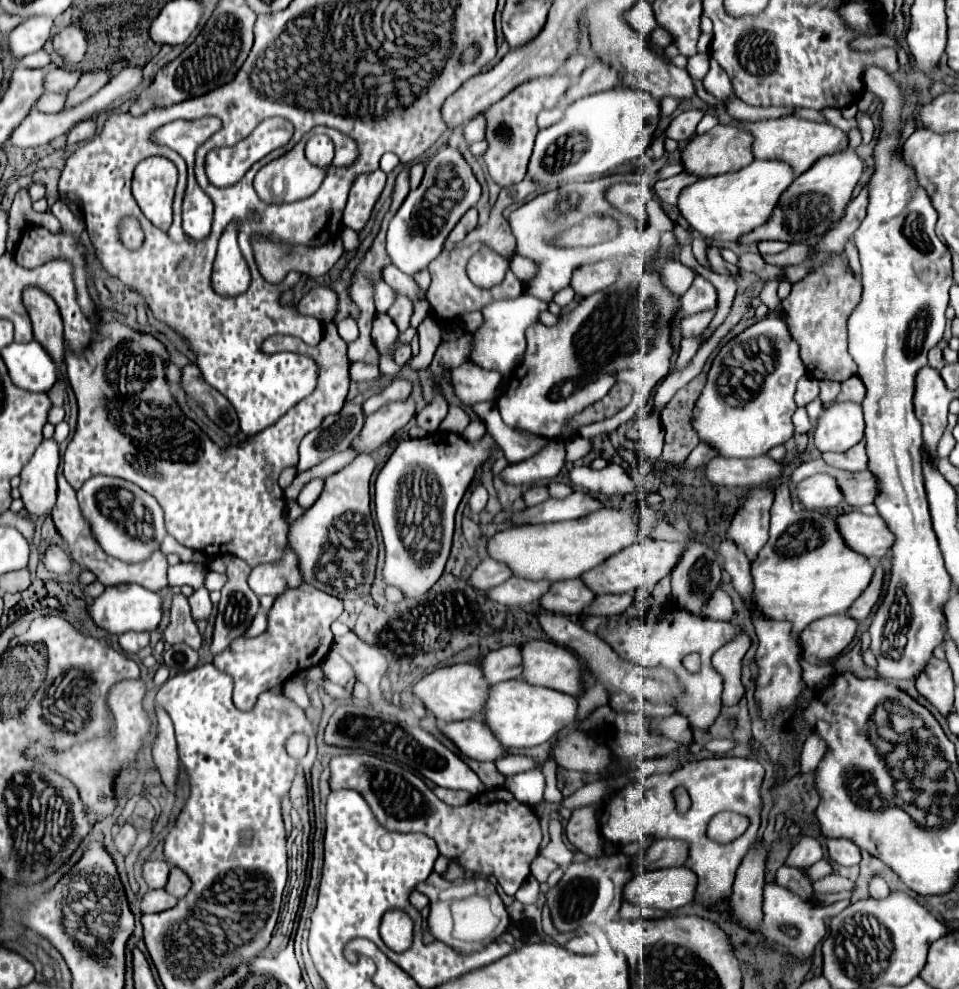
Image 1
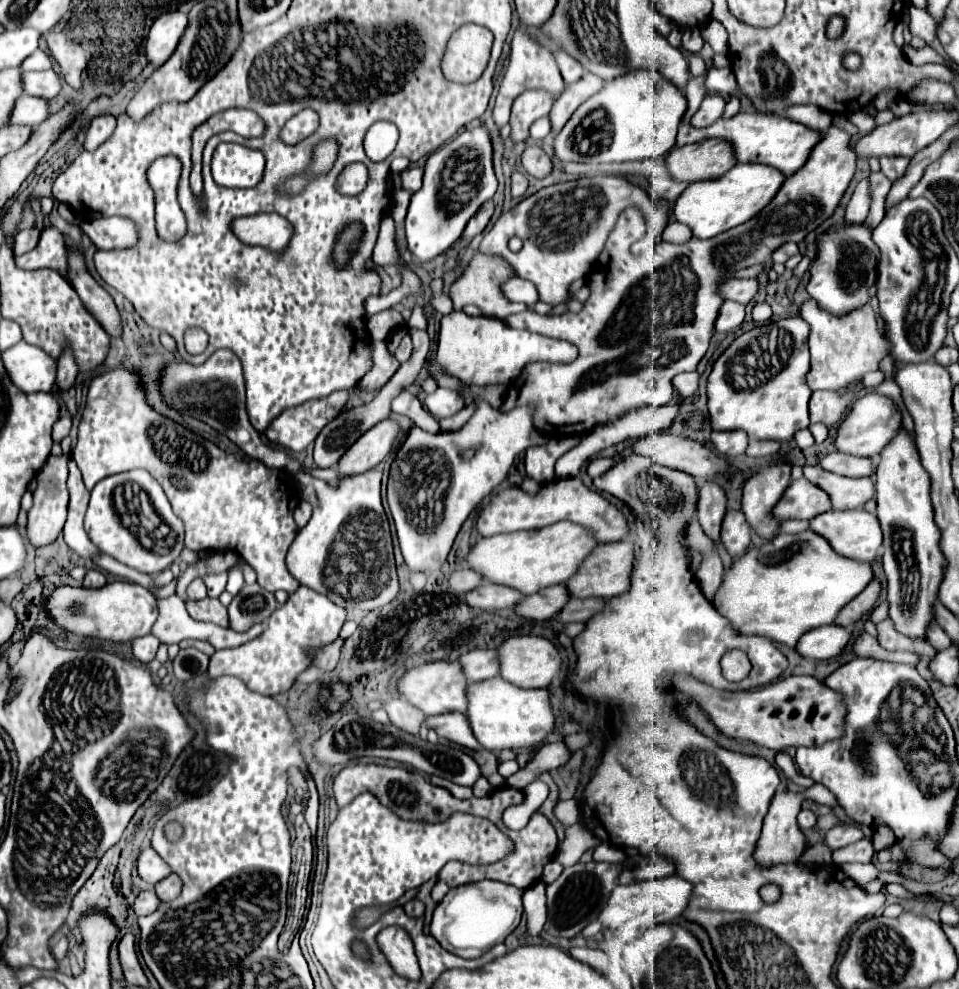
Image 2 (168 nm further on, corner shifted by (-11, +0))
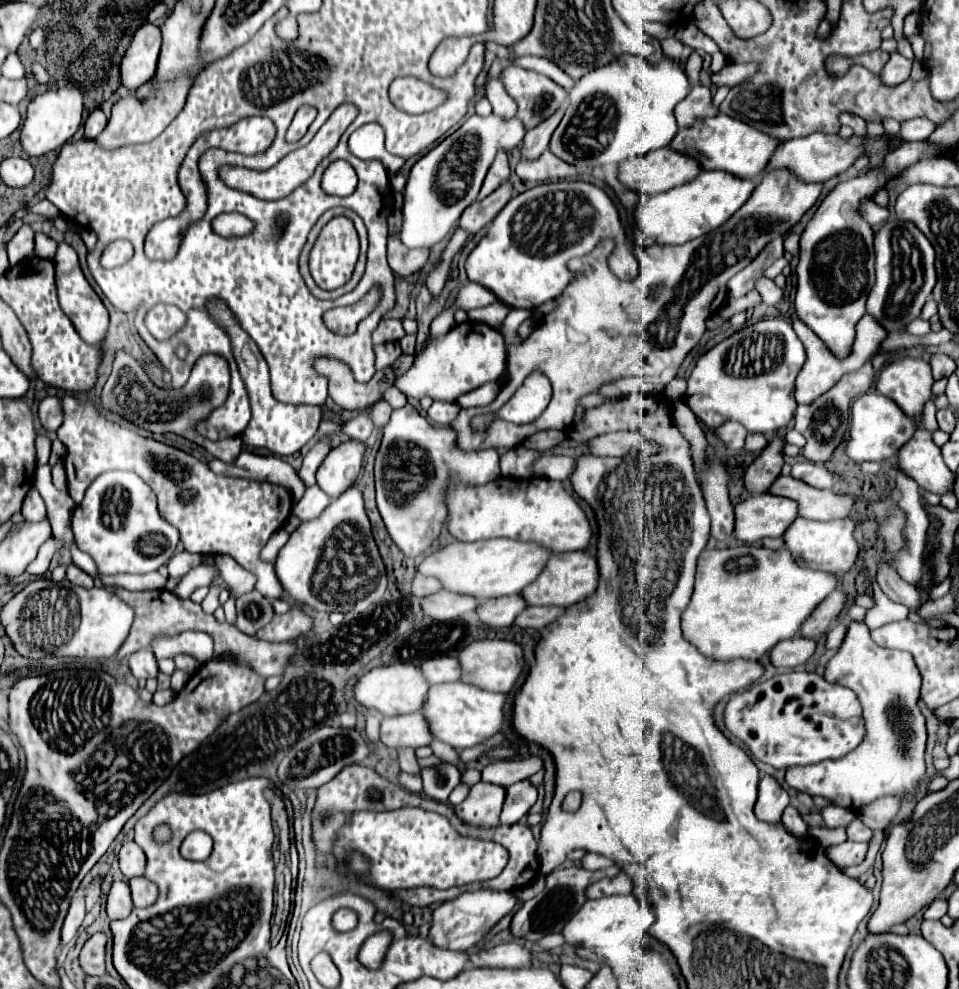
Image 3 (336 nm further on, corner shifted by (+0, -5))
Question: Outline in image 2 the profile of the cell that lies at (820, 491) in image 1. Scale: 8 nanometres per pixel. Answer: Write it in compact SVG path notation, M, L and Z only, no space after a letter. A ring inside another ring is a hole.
M799 478L789 484L787 492L773 508L773 516L779 522L791 520L791 518L811 520L817 514L823 514L827 510L831 510L829 496L819 486L807 482L805 478Z

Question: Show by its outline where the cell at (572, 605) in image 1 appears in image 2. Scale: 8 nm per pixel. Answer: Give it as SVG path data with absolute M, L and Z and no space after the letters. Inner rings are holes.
M549 586L545 590L539 590L537 594L525 596L515 610L517 616L527 618L527 620L549 620L553 614L557 614L569 600L571 596L567 594L565 586Z

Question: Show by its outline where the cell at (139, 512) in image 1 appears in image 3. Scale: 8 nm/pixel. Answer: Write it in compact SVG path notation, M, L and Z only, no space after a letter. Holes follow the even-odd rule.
M108 471L108 473L102 473L98 479L94 479L94 483L86 489L84 501L72 513L72 531L74 531L74 537L76 537L78 549L88 553L94 559L100 575L114 575L114 573L142 575L142 573L158 571L158 567L168 563L168 559L174 555L176 545L178 545L178 529L174 525L170 525L164 517L160 517L158 507L156 507L154 491L136 473L130 473L130 471ZM118 489L128 493L128 513L120 521L120 525L114 527L112 519L106 513L106 501L110 501L114 491L118 491Z

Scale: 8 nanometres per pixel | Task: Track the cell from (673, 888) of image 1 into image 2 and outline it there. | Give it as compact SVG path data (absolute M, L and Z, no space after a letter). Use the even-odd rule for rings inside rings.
M677 874L659 878L659 880L643 880L627 886L615 886L613 894L609 896L609 902L605 910L601 912L599 922L605 930L617 930L621 934L639 936L645 930L653 928L655 924L667 924L673 922L685 908L691 896L691 884Z

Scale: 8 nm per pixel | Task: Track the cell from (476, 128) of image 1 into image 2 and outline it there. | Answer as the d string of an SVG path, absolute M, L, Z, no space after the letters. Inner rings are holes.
M519 26L519 30L515 32L515 38L513 38L513 44L511 44L511 60L509 60L509 66L507 66L505 76L501 80L501 88L499 88L499 94L497 94L497 104L495 104L495 110L493 110L493 118L495 118L497 126L505 126L509 110L511 110L511 98L517 98L525 90L547 90L549 94L553 94L557 98L563 92L563 88L565 88L565 82L559 74L559 68L555 64L553 54L547 48L533 42L525 34L525 26Z

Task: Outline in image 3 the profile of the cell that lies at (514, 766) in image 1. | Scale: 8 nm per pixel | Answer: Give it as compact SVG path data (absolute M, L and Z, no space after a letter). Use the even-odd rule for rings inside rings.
M538 757L512 759L512 761L494 761L494 763L484 767L482 781L494 783L494 785L500 785L500 787L506 789L506 787L514 785L516 781L528 779L530 775L534 775L542 767L544 767L544 763Z

